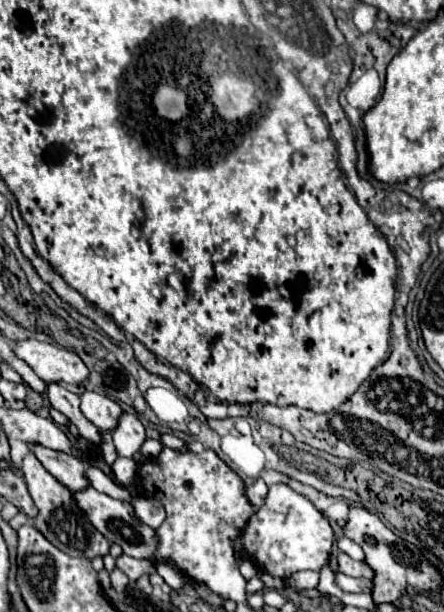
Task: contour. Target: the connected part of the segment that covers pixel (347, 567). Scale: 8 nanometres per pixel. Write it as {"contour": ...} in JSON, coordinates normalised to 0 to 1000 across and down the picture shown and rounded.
{"contour":[[[764,904],[764,930],[786,943],[822,943],[822,946],[845,943],[845,933],[822,917],[795,917],[777,904]]]}

